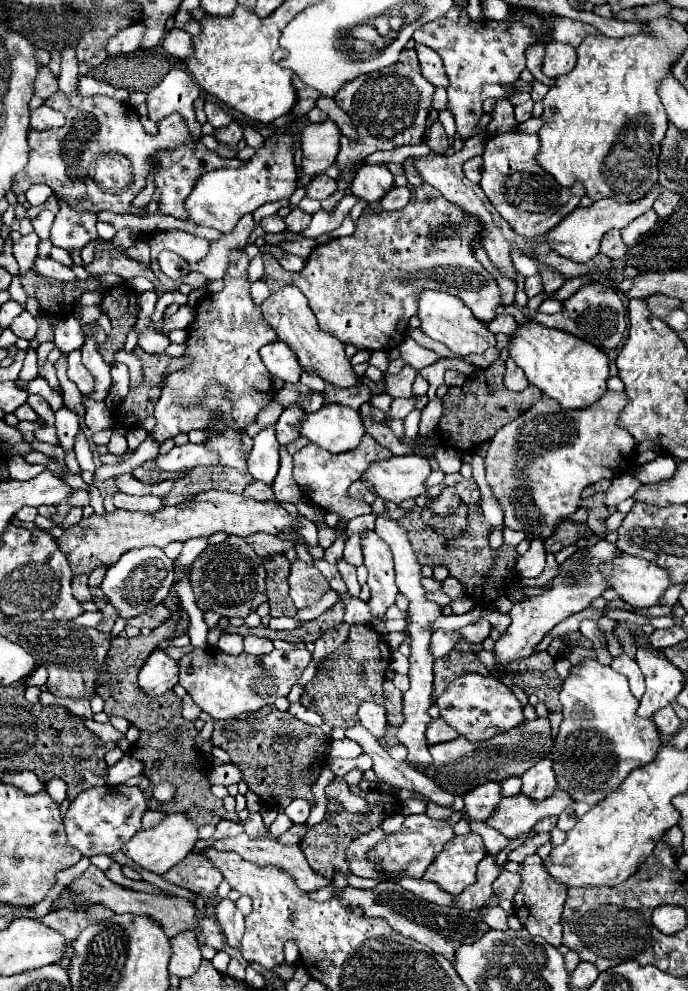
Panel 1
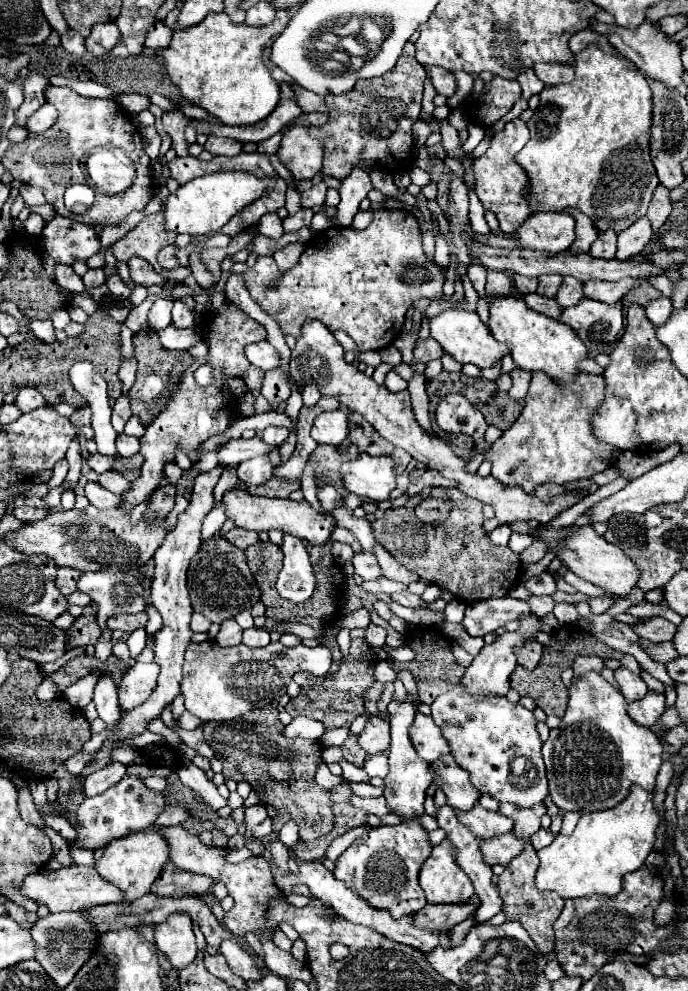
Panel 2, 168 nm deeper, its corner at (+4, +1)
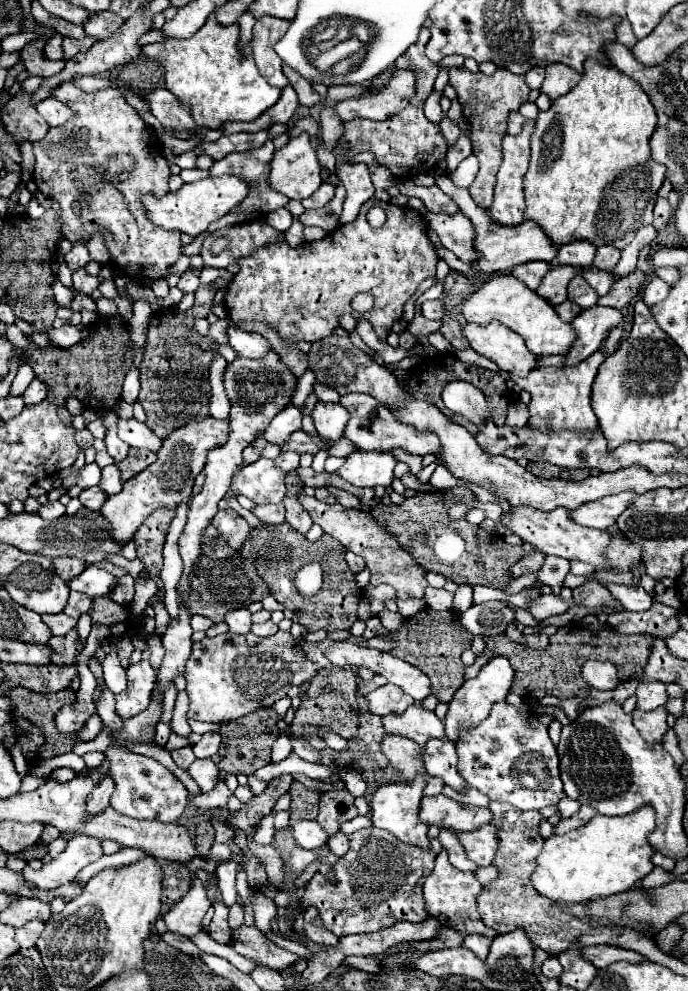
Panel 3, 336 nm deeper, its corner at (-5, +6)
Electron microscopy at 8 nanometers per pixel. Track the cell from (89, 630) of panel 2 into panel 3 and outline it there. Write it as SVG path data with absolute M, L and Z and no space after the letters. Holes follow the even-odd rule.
M71 630L65 636L51 638L49 648L51 648L51 664L67 666L67 664L73 664L75 656L83 650L83 644L77 638L77 630Z

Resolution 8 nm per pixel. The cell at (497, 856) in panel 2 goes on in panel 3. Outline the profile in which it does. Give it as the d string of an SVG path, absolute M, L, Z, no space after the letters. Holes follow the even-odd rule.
M491 824L479 826L473 832L461 832L457 838L463 844L467 858L477 866L489 866L493 862L493 854L497 852L497 834Z

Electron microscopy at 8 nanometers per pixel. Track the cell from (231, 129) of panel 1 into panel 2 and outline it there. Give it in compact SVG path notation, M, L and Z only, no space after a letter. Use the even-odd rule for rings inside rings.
M208 135L206 141L206 149L214 155L226 155L226 157L234 157L238 153L242 153L242 143L228 139L228 137L216 137L216 135Z

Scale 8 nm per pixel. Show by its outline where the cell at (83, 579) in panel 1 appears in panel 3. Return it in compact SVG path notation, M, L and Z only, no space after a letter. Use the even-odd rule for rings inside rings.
M55 558L53 566L55 566L55 572L65 582L69 582L69 578L75 578L77 574L81 574L85 570L85 562L77 560L77 558Z

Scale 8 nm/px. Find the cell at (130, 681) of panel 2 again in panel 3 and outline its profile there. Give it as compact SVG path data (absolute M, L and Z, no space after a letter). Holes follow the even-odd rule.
M149 662L131 664L127 668L127 678L129 678L127 690L115 696L117 700L115 712L119 714L119 718L125 718L125 720L143 712L149 706L151 690L155 686L155 670L151 668Z

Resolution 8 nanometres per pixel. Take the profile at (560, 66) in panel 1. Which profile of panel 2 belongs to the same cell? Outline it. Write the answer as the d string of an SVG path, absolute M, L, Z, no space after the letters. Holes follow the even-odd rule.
M536 63L534 73L544 81L544 85L570 83L574 79L574 67L568 63Z

